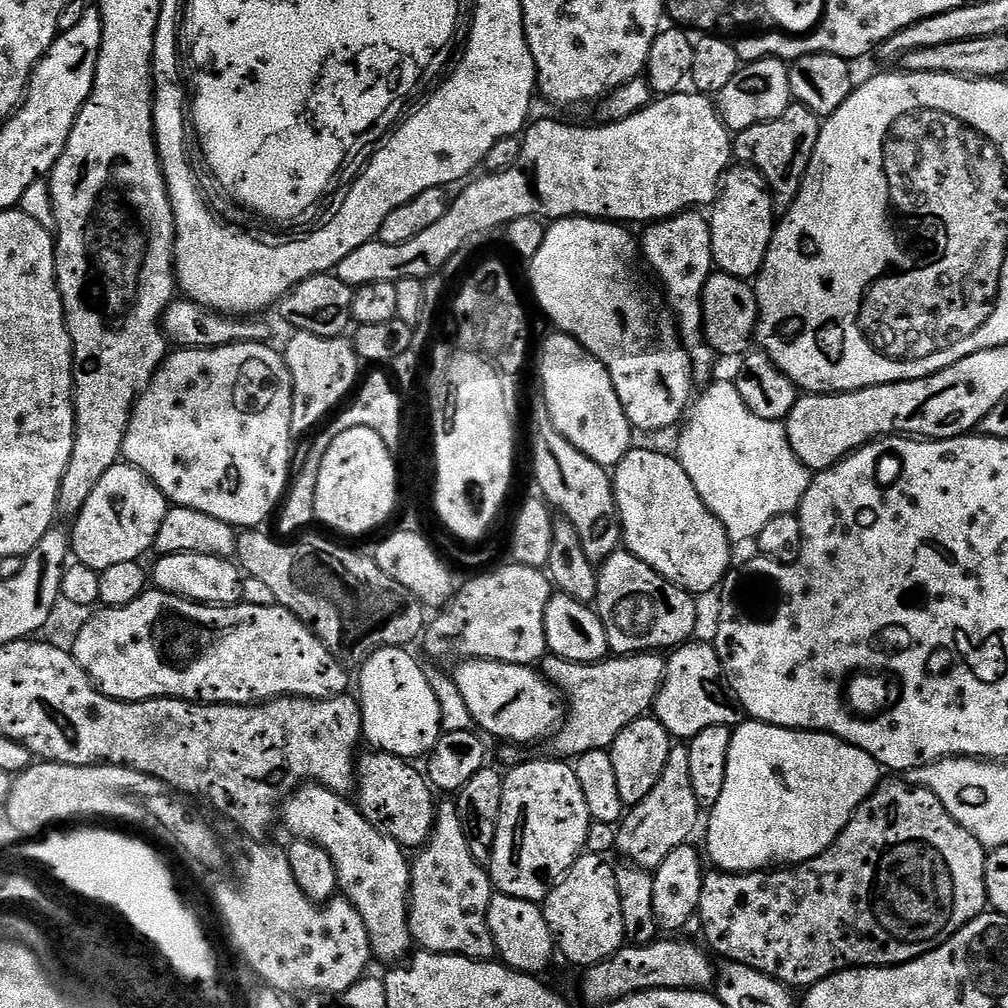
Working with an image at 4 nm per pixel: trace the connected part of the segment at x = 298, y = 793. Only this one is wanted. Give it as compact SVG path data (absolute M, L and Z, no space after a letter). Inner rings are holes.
M305 783L297 787L289 796L292 797L289 800L287 797L282 804L282 824L284 820L285 826L293 832L291 834L293 837L305 838L321 844L330 854L330 858L334 858L339 891L356 907L358 914L362 914L362 922L366 922L366 930L370 934L373 957L377 961L403 961L409 955L408 947L413 947L414 944L408 929L410 860L405 849L401 848L398 842L391 840L389 836L383 836L374 826L370 826L368 819L361 814L359 807L353 801L351 804L348 798L341 793L332 792L323 784Z

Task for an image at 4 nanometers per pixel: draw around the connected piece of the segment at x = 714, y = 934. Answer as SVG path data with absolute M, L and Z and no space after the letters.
M881 783L880 787L858 806L858 810L850 818L850 822L838 834L838 838L818 858L807 860L804 864L784 866L779 870L763 872L722 872L712 870L704 877L700 907L698 909L698 924L708 939L707 947L717 957L733 960L739 964L750 966L762 974L775 980L781 980L793 990L807 990L812 985L822 982L836 972L844 972L847 968L887 968L894 964L905 964L918 959L928 952L933 952L937 946L946 943L954 933L962 930L981 912L985 911L988 902L986 894L986 850L974 838L974 834L966 831L938 802L938 798L930 790L916 788L913 784Z

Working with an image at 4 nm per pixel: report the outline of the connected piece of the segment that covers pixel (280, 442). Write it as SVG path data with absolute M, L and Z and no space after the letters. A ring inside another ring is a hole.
M267 343L231 344L221 348L180 348L179 350L169 351L148 387L136 399L136 405L132 407L132 417L128 423L126 438L124 439L123 459L146 473L156 483L160 493L175 507L193 508L202 514L210 514L210 518L218 518L237 530L259 529L263 525L260 523L272 511L272 515L277 511L278 505L286 495L286 489L290 484L290 473L293 471L292 443L294 443L294 437L290 426L292 379L283 355L277 349L275 352L274 349L268 347L272 346Z

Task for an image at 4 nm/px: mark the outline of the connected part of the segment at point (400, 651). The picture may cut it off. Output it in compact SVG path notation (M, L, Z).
M390 644L390 646L382 646L369 653L359 668L360 676L358 678L358 703L360 705L360 713L363 718L363 730L361 735L363 739L373 749L394 754L396 757L402 757L407 760L425 757L432 751L434 745L442 735L441 729L441 710L430 686L425 667L420 666L420 660L408 654L404 647L397 644Z

